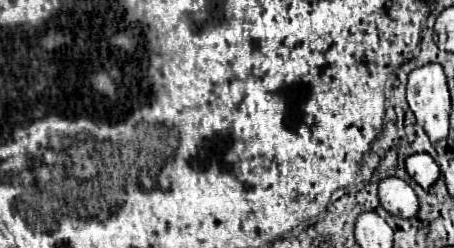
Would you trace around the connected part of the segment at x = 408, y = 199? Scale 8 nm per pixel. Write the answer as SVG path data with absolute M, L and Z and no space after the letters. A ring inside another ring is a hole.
M387 177L379 183L379 201L391 215L403 219L411 219L419 211L417 193L399 177Z

